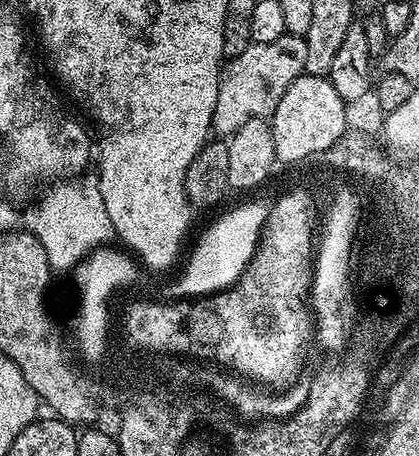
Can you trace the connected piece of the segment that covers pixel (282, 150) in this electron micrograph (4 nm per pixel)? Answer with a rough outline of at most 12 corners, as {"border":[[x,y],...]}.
{"border":[[303,73],[272,116],[277,162],[298,165],[348,131],[329,78]]}

